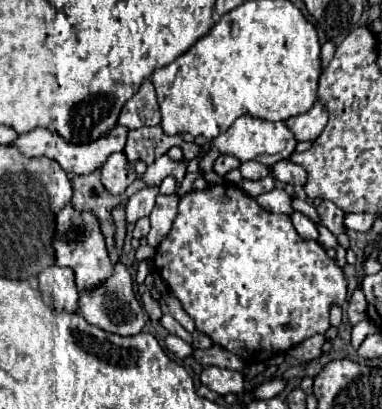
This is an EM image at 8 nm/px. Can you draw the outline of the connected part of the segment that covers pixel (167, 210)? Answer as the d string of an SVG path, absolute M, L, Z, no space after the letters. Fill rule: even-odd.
M158 195L156 197L156 205L154 205L154 211L150 213L150 223L152 223L152 229L150 233L146 235L148 239L148 245L150 247L158 247L162 243L162 239L168 235L170 227L172 227L172 221L176 219L178 215L178 195Z

